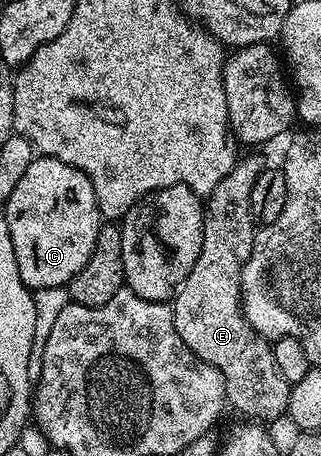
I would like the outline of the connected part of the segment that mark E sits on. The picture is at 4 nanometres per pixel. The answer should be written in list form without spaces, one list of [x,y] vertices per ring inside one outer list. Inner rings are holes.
[[[240,157],[234,168],[217,184],[211,194],[206,195],[203,212],[203,243],[197,256],[197,264],[185,276],[173,299],[175,327],[185,340],[185,344],[198,358],[211,363],[221,372],[227,389],[227,400],[230,409],[240,410],[243,416],[251,420],[267,420],[263,418],[283,418],[287,412],[292,383],[281,376],[277,368],[275,351],[268,339],[255,333],[243,314],[243,265],[251,256],[251,245],[255,242],[257,223],[253,212],[253,184],[257,176],[264,170],[265,162],[259,158]]]

